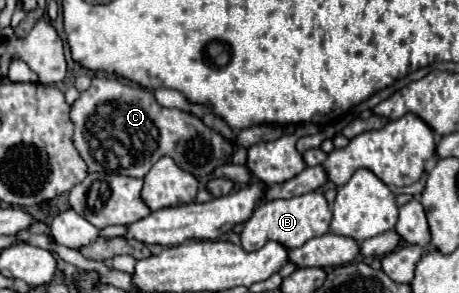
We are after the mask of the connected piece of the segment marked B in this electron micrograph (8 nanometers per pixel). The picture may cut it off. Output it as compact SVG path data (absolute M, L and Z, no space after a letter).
M318 191L298 195L292 199L276 199L270 203L260 203L254 209L252 217L244 223L244 229L240 233L240 243L244 251L256 251L268 241L276 241L284 245L286 249L294 249L294 247L304 245L312 237L320 237L328 233L330 219L332 219L330 205L326 203L324 195Z

